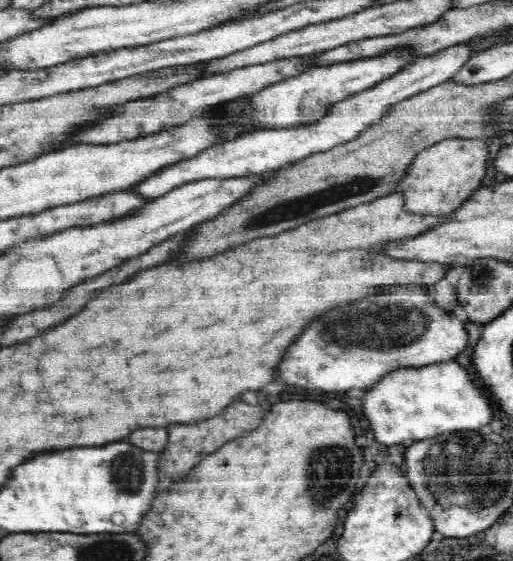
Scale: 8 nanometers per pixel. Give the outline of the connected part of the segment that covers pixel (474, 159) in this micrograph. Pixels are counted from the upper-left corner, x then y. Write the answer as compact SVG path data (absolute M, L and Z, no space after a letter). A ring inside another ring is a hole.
M447 138L420 152L398 186L398 192L404 194L405 210L421 215L450 215L464 205L486 176L488 146L474 146L474 141L474 138Z

